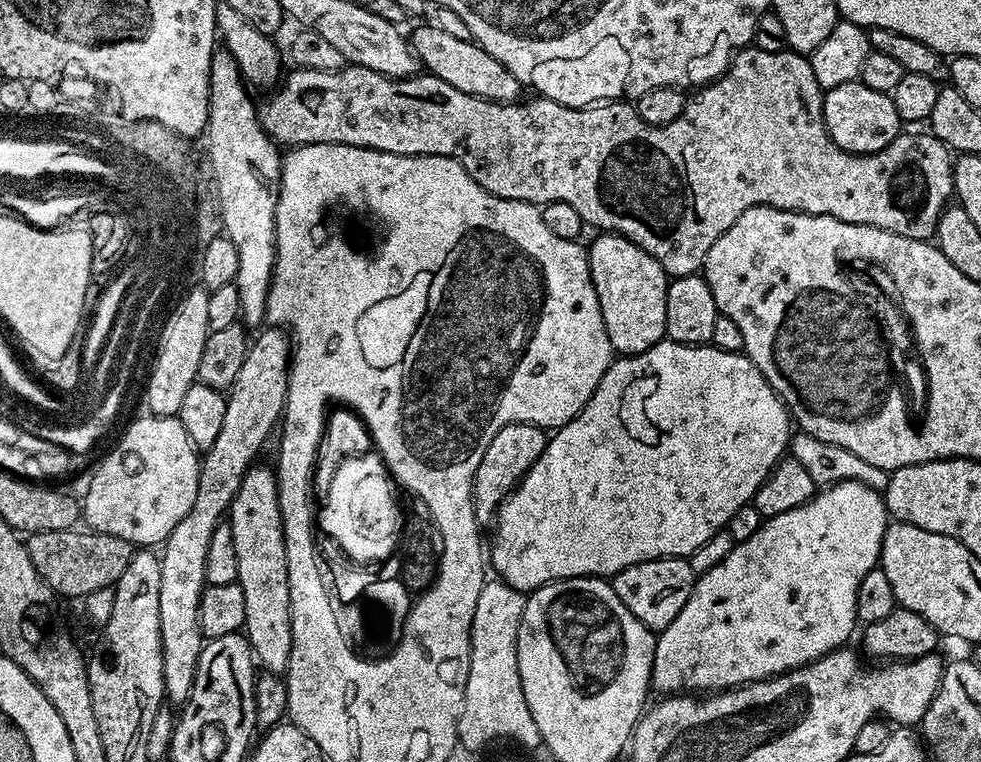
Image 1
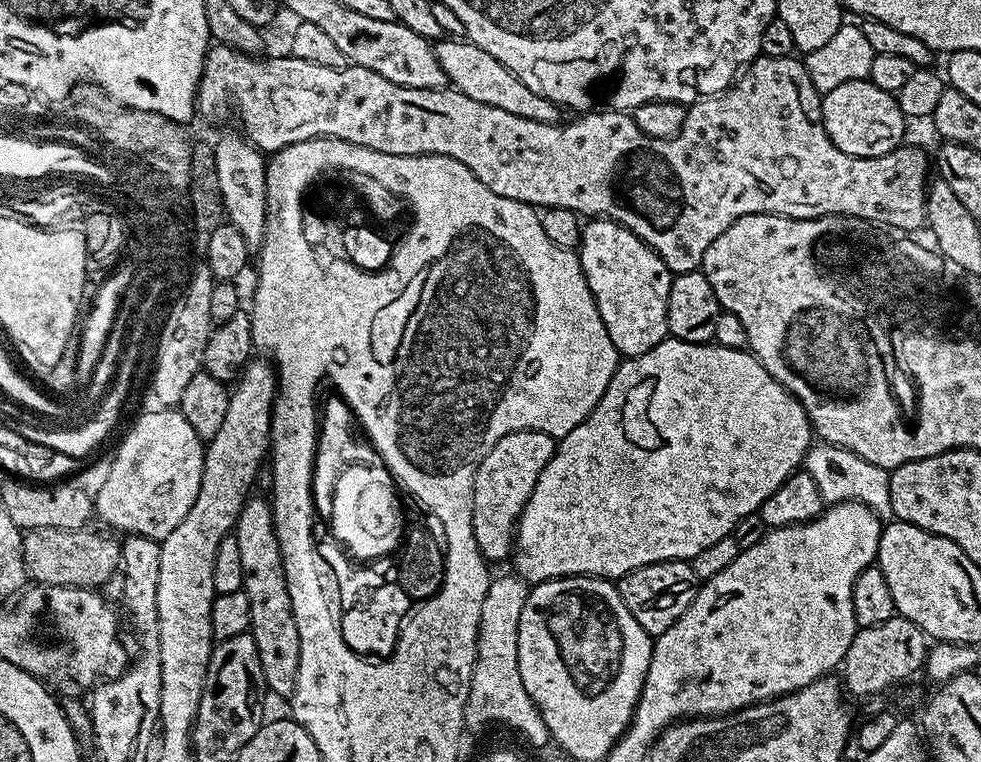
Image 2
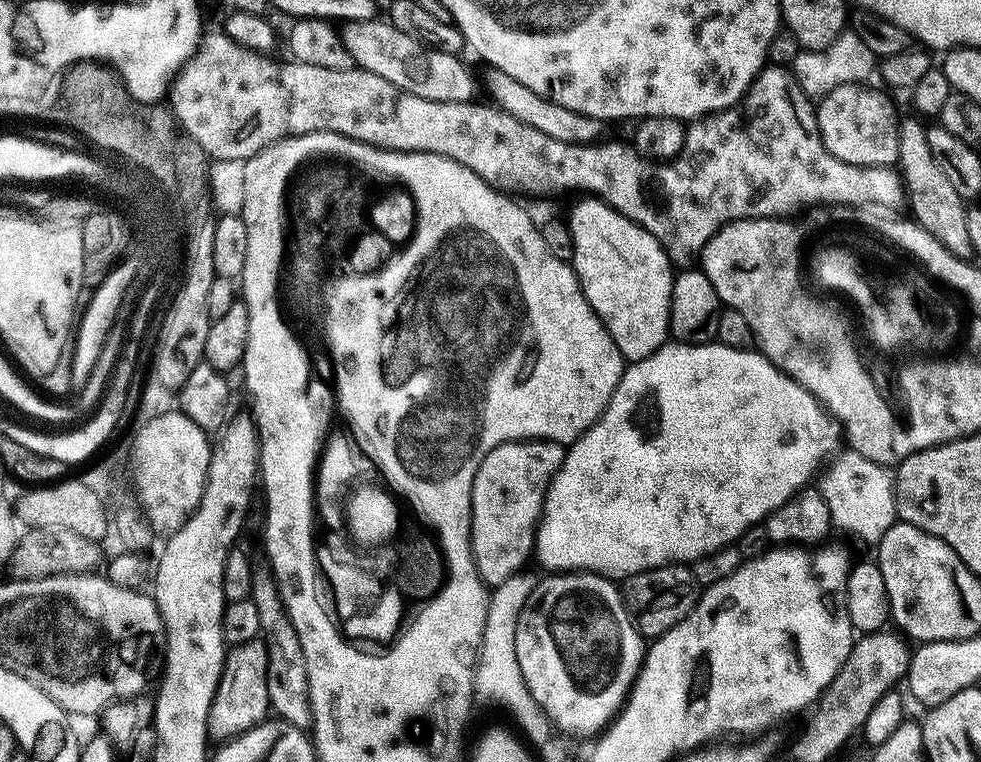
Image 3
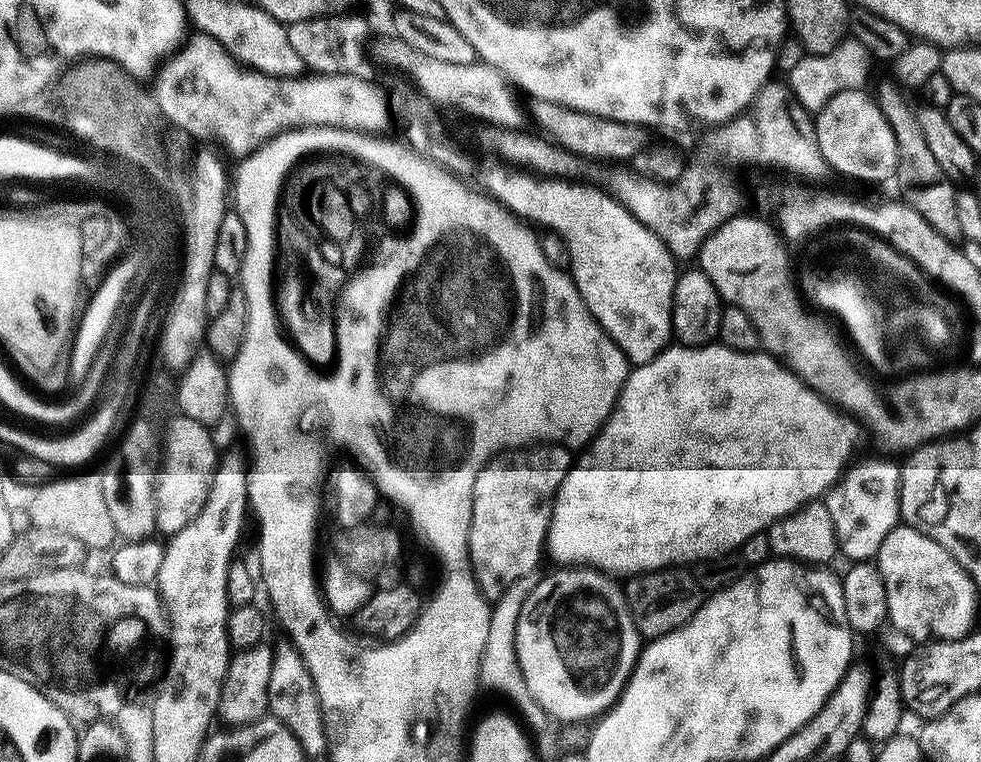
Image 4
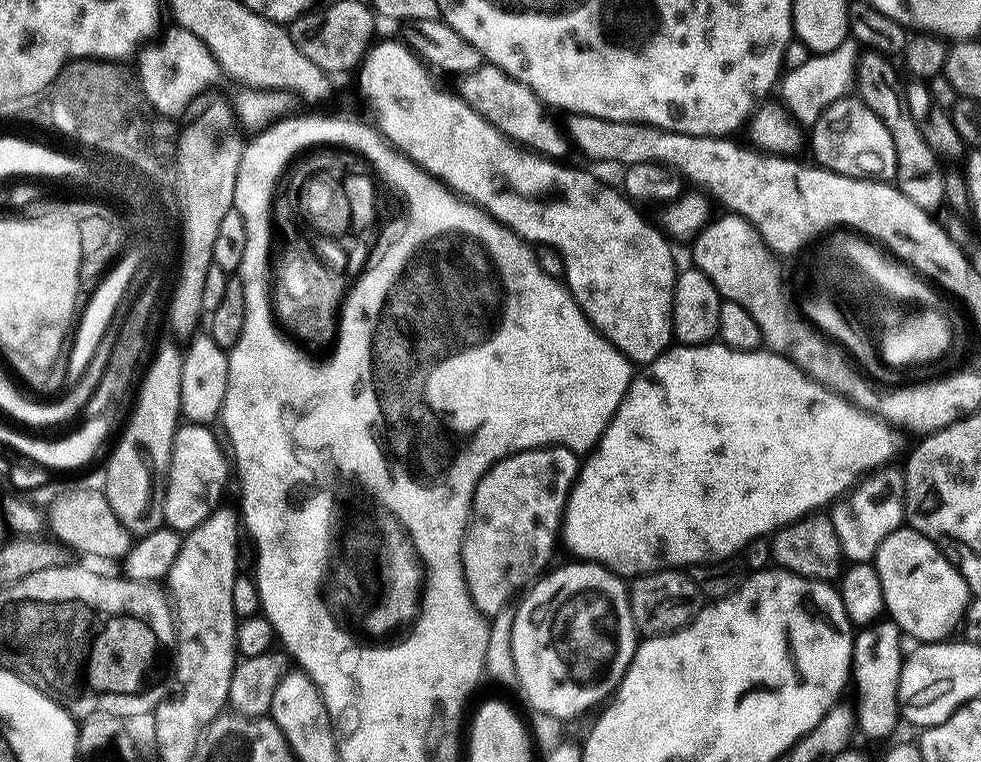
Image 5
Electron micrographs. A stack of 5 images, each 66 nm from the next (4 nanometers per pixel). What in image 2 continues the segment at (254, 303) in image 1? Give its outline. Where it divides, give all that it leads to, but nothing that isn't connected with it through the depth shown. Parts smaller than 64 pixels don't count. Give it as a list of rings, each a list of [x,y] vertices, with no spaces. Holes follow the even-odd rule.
[[[243,135],[224,136],[215,141],[216,166],[218,186],[221,188],[221,198],[227,223],[233,224],[248,243],[249,249],[259,249],[264,241],[266,206],[266,156],[260,149],[248,143]]]

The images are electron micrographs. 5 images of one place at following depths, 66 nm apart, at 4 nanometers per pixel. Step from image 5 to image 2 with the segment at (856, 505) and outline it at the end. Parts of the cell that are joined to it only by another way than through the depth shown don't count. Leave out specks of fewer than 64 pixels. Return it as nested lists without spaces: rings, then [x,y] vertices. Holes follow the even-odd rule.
[[[823,442],[813,443],[804,456],[802,468],[810,474],[810,478],[814,478],[825,505],[831,506],[853,500],[865,504],[871,512],[875,512],[881,518],[892,516],[889,469],[874,466],[874,462],[866,462],[866,458],[858,458],[858,454],[839,448],[837,444]]]

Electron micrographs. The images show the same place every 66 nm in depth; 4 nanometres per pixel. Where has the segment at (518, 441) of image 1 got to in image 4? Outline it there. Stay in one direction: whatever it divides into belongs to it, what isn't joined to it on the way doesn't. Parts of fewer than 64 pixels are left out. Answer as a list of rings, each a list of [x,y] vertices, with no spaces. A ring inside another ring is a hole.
[[[532,446],[527,450],[512,450],[499,458],[489,460],[488,465],[478,474],[478,478],[474,482],[474,494],[472,495],[472,525],[470,526],[470,538],[468,539],[468,553],[472,559],[472,573],[476,575],[480,592],[489,602],[496,601],[508,589],[510,582],[518,582],[518,578],[522,578],[526,574],[536,572],[539,569],[540,555],[543,557],[546,552],[546,537],[550,526],[550,518],[552,517],[551,503],[555,500],[556,491],[559,490],[561,482],[573,463],[573,453],[563,446]]]

